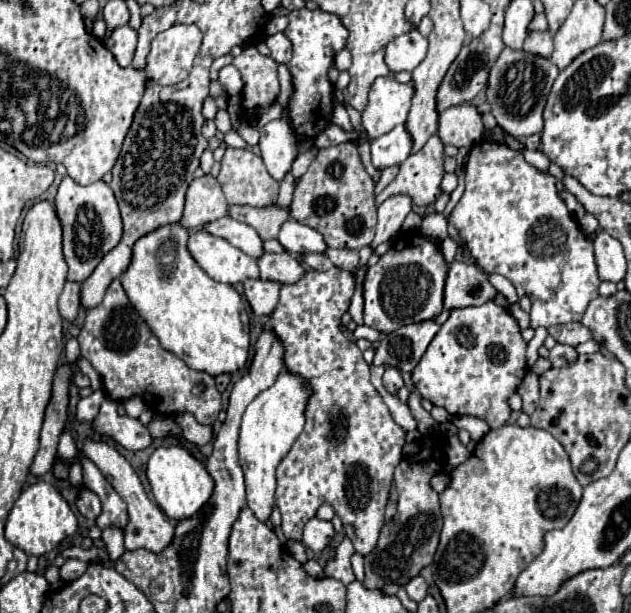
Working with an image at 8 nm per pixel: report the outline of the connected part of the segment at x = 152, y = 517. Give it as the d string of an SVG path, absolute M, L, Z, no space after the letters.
M85 441L85 455L101 469L105 479L113 485L113 489L121 495L121 499L127 503L129 509L129 523L125 527L125 549L147 549L153 553L161 553L169 543L171 537L175 535L175 525L167 519L167 515L159 509L157 503L153 503L147 495L145 489L133 471L133 467L125 461L123 455L119 455L113 447L109 447L103 441Z

